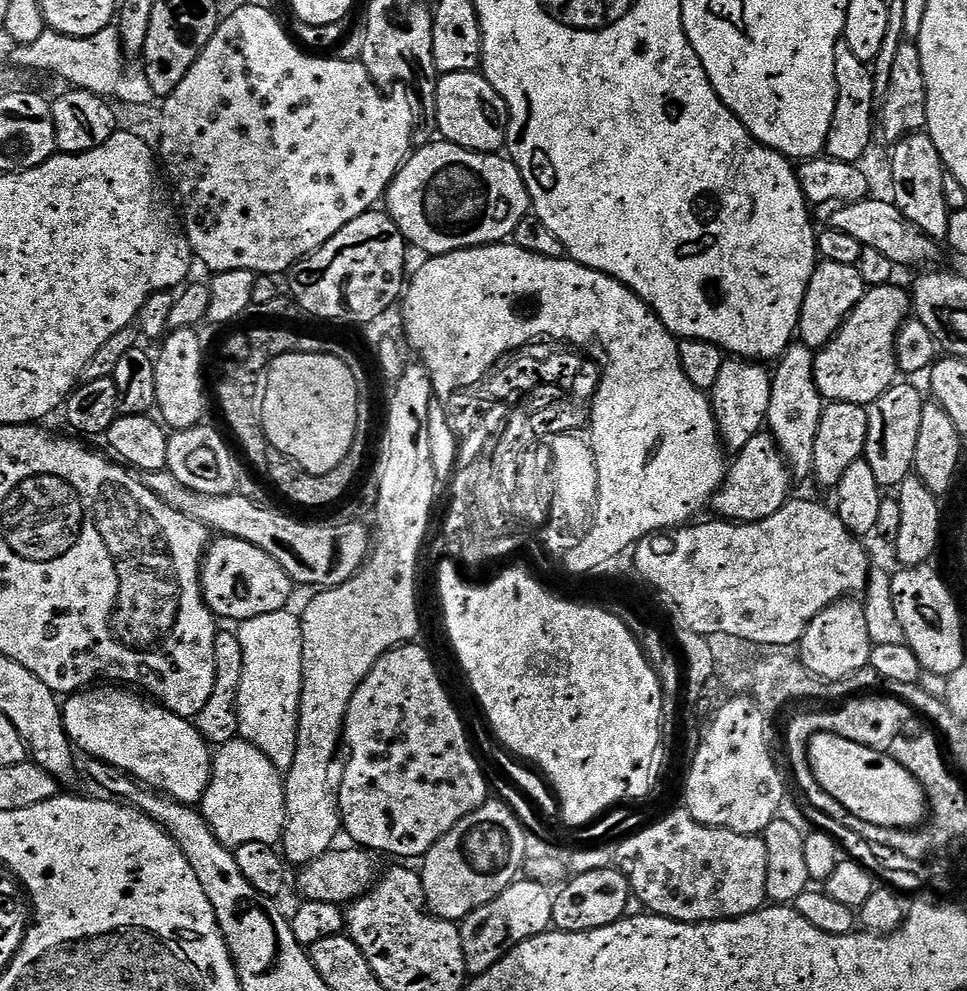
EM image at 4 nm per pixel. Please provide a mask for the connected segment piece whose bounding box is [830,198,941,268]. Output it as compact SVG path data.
M869 198L853 204L841 204L835 210L837 212L830 220L830 226L834 230L842 230L842 234L858 238L858 242L865 248L873 248L886 254L886 258L890 258L894 265L905 264L908 268L916 268L919 264L924 264L927 260L936 260L940 256L941 245L922 230L918 230L918 226L914 226L914 222L910 222L891 199Z

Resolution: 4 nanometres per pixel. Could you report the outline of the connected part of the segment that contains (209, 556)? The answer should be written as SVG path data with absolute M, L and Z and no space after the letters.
M220 536L209 543L200 570L200 589L212 615L221 621L239 622L258 618L258 614L285 611L291 605L292 588L290 574L266 550L258 550L258 546L233 536Z

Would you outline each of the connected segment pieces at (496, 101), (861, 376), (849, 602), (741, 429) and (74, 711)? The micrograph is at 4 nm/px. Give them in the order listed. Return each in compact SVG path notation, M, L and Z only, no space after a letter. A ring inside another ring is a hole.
M479 71L443 74L435 81L436 132L471 152L496 154L508 143L508 107Z
M893 282L868 288L838 330L836 339L816 352L814 382L825 401L867 406L897 383L896 339L914 308L909 293L905 289L903 292L898 284Z
M845 598L826 606L808 623L798 645L798 659L814 674L828 681L839 680L847 673L869 667L873 647L863 603L856 598Z
M743 358L725 359L718 382L714 382L710 393L712 413L716 419L716 429L729 453L739 454L759 432L765 431L770 410L770 390L772 372L763 363Z
M92 686L69 695L62 704L68 737L81 753L85 752L85 757L105 760L141 784L165 796L173 796L178 802L199 805L210 792L213 749L189 717L174 714L163 704L135 694L140 695L124 686Z

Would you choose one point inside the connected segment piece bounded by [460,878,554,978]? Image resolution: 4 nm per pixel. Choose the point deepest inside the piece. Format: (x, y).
(524, 910)

